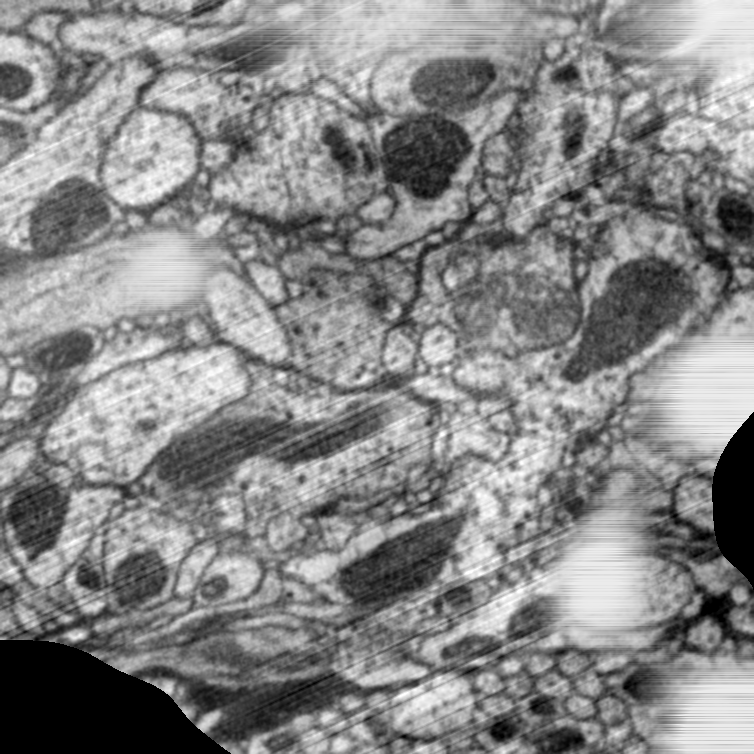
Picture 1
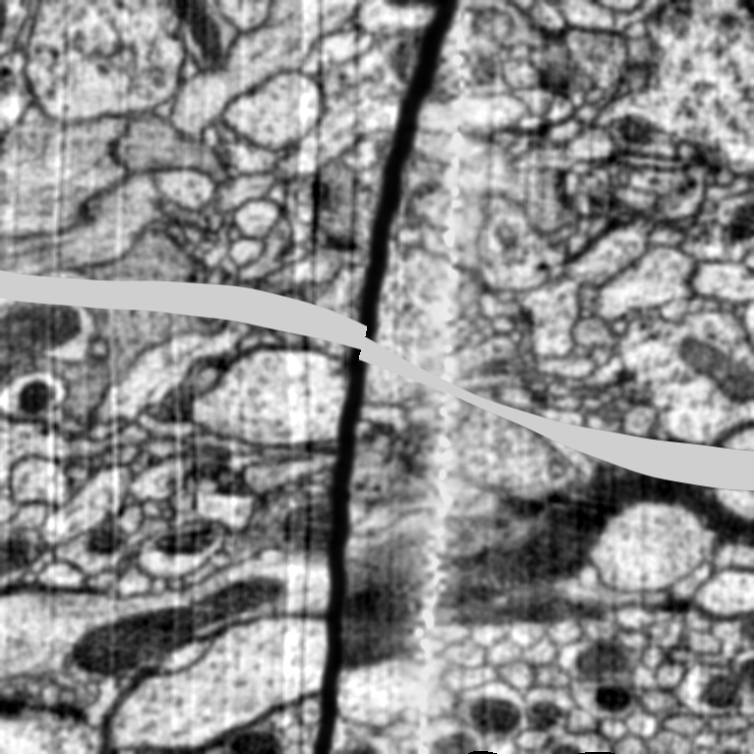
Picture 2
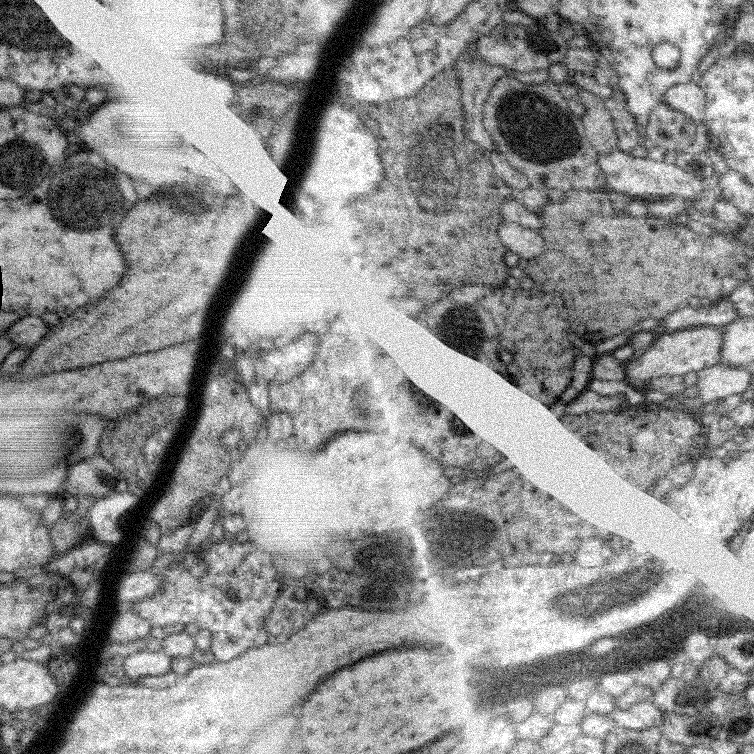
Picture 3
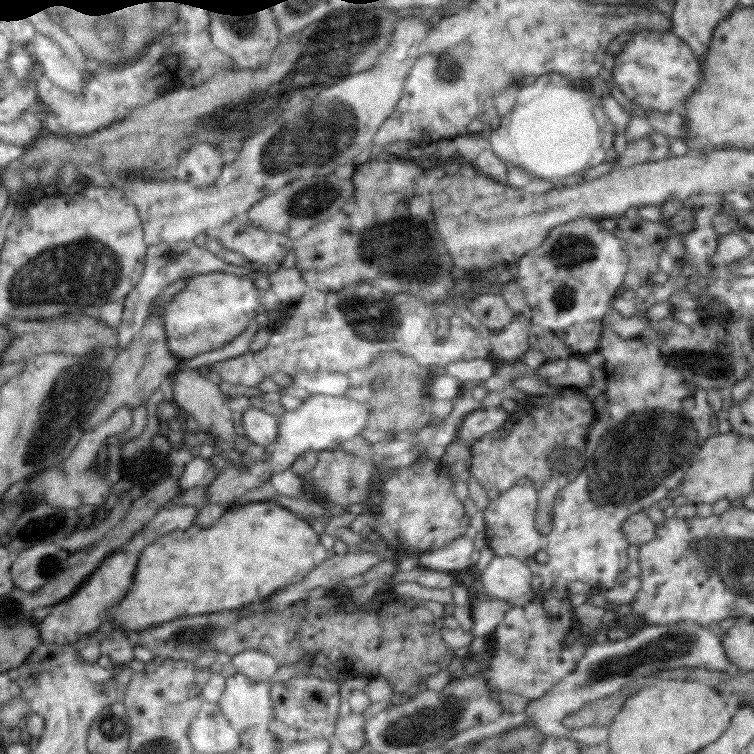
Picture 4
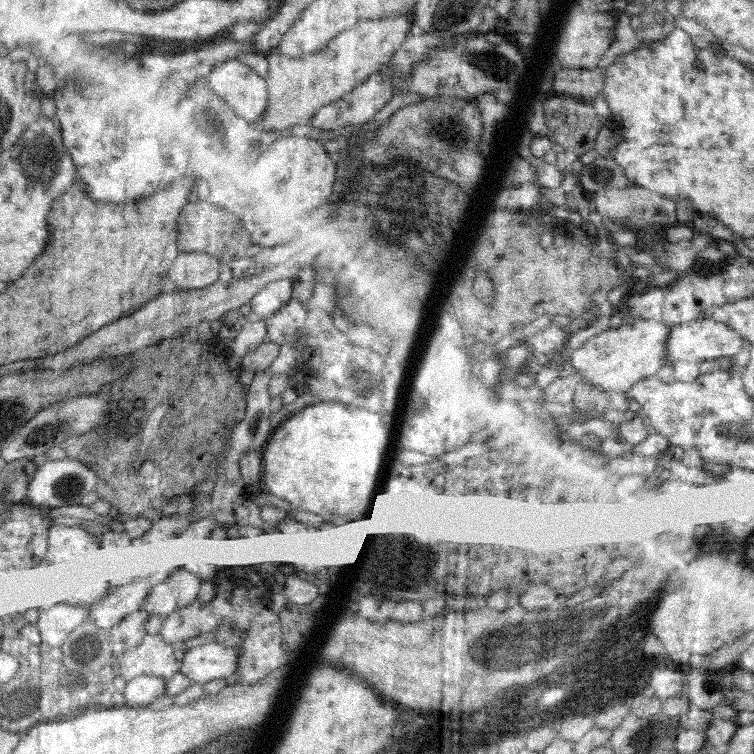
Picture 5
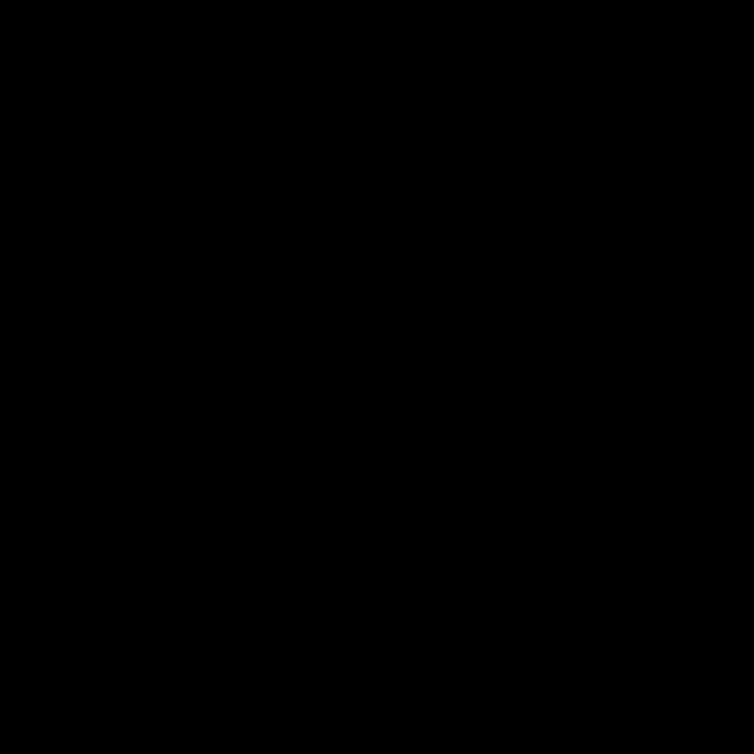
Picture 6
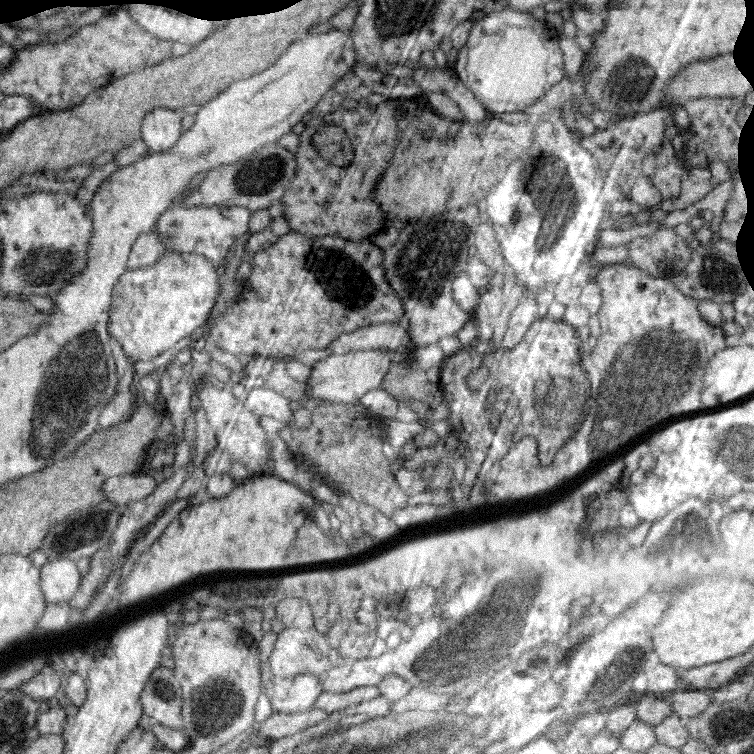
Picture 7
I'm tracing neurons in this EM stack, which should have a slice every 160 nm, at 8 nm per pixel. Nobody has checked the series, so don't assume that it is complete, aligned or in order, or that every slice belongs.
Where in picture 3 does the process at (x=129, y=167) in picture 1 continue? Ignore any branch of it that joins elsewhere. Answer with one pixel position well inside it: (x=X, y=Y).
(x=336, y=156)

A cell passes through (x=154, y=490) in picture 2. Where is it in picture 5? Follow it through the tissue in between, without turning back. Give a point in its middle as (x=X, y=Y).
(x=183, y=588)

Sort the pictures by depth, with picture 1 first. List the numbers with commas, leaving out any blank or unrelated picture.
1, 7, 4, 2, 5, 3

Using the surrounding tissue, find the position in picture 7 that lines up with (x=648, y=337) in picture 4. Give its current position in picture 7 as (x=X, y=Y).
(x=628, y=262)

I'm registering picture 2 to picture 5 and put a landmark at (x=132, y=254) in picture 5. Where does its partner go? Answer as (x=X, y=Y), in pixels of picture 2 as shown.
(x=102, y=155)

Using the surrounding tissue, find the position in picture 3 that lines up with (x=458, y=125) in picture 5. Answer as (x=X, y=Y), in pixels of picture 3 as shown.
(x=481, y=105)

